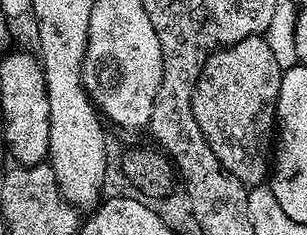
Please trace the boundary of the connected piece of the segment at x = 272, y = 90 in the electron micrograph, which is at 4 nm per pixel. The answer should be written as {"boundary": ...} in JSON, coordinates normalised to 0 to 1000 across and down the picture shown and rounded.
{"boundary":[[[818,149],[694,217],[664,264],[625,400],[632,515],[671,583],[697,668],[775,770],[847,787],[879,745],[879,647],[893,626],[899,434],[919,362],[919,289],[870,162]]]}

